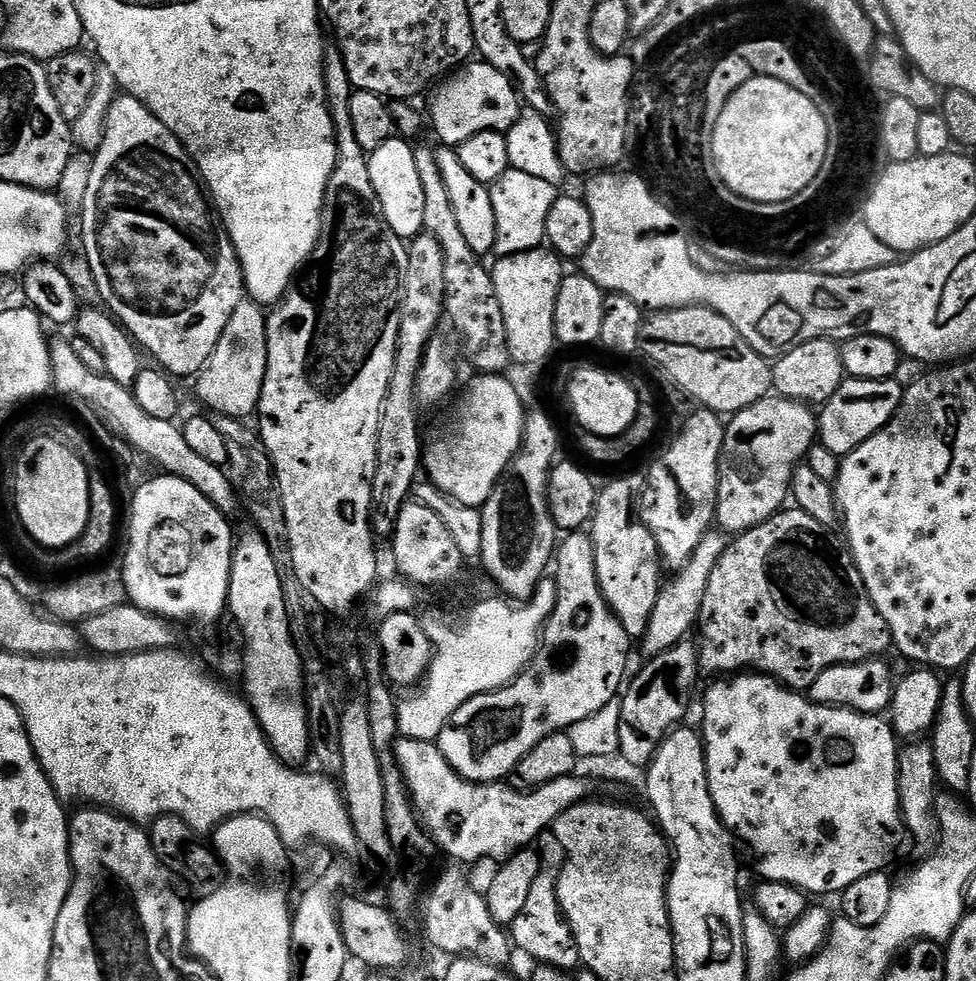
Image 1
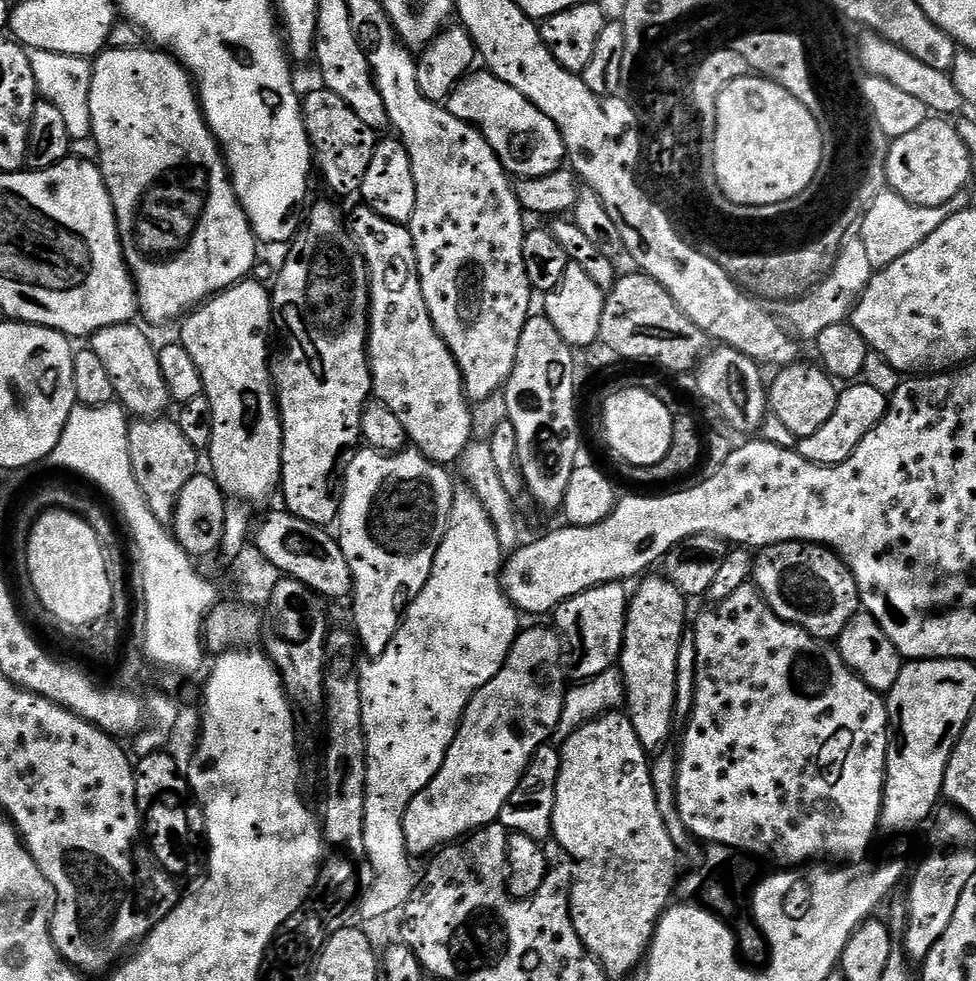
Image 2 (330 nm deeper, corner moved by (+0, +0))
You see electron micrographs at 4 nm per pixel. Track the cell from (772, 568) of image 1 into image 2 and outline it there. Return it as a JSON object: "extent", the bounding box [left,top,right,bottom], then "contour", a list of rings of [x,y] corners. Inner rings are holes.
{"extent":[752,540,861,642],"contour":[[[791,540],[759,549],[752,561],[752,579],[772,612],[825,642],[839,641],[842,630],[861,611],[860,591],[851,570],[823,544]]]}

